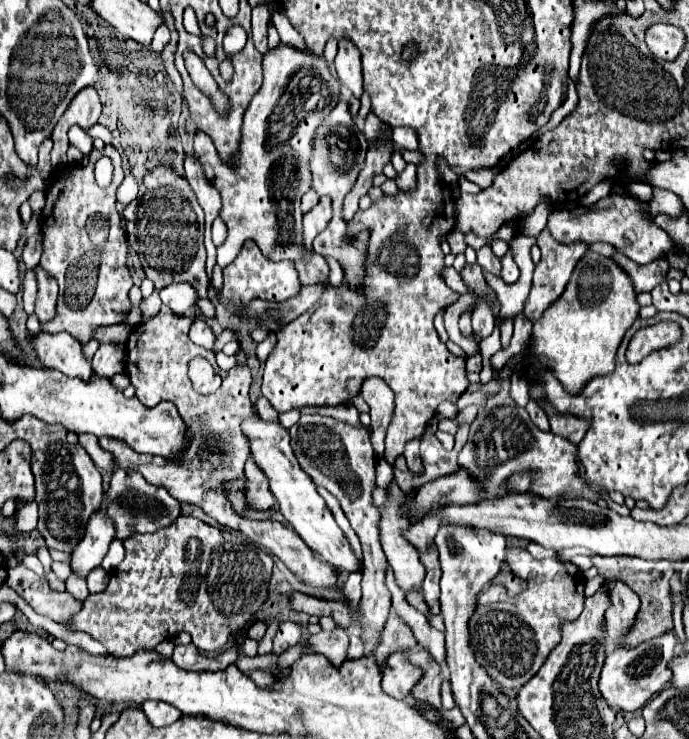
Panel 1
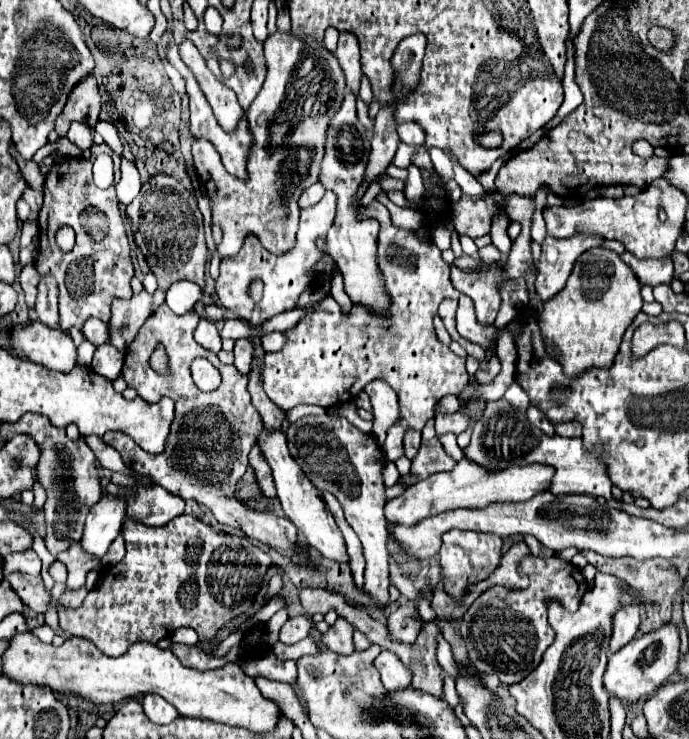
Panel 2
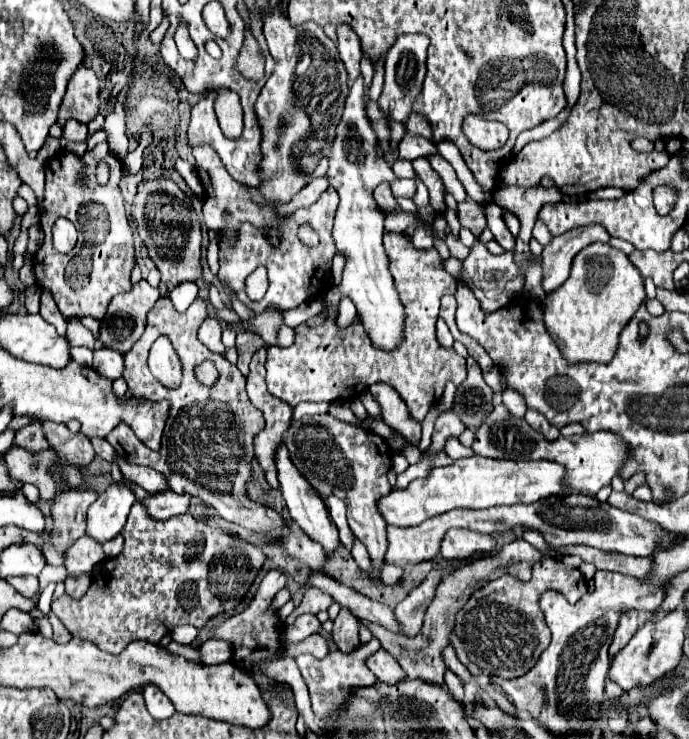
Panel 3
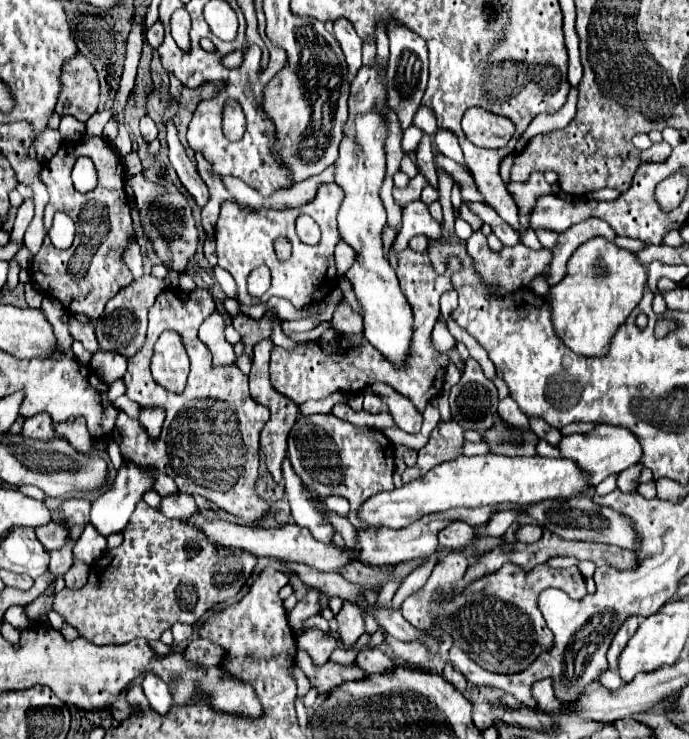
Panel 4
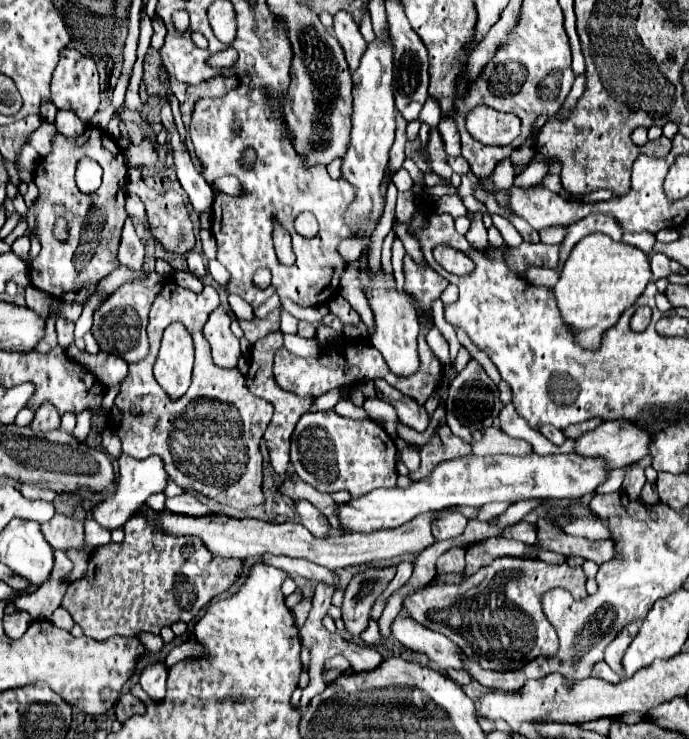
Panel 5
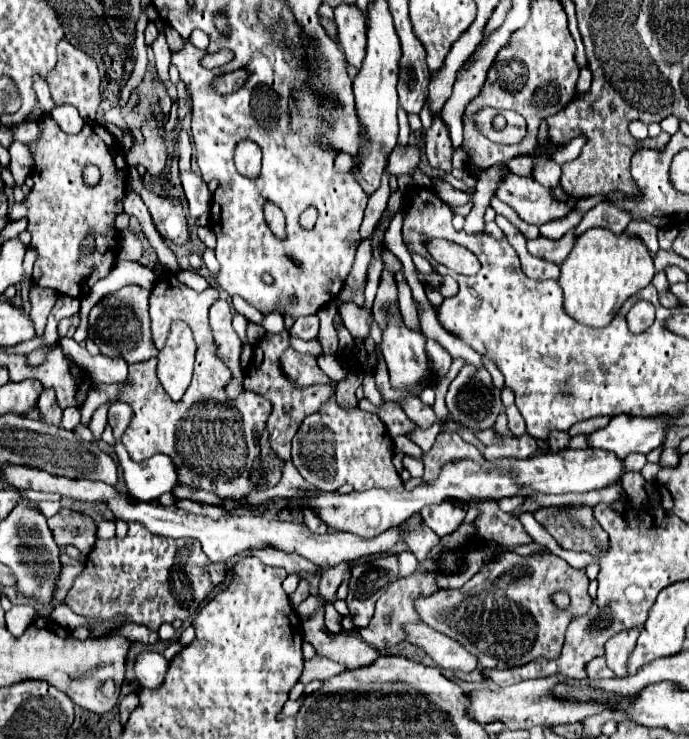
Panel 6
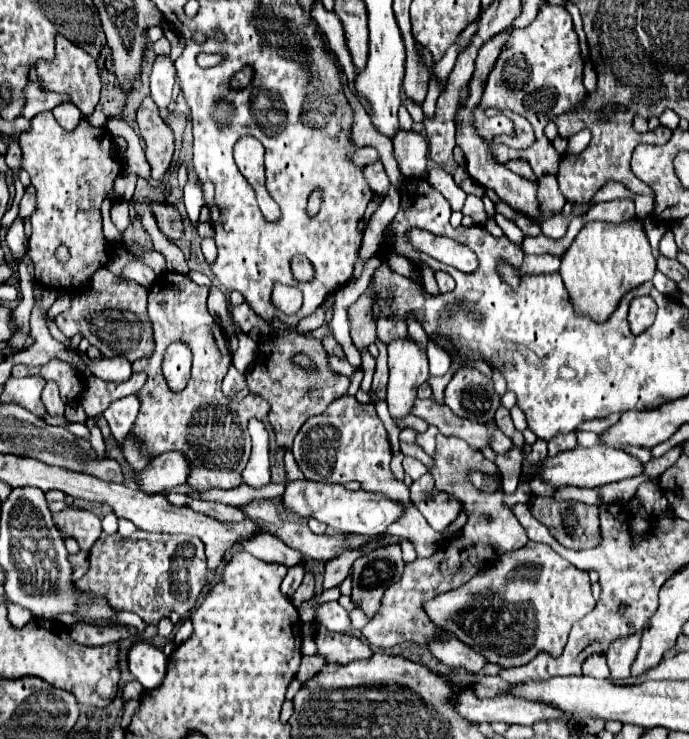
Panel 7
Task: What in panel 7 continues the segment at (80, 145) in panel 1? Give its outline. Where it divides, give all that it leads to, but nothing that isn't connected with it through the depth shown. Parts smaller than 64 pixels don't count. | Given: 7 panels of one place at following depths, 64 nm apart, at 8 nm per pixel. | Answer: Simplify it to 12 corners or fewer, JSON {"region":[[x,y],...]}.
{"region":[[62,102],[52,110],[58,124],[74,130],[80,110],[72,102]]}

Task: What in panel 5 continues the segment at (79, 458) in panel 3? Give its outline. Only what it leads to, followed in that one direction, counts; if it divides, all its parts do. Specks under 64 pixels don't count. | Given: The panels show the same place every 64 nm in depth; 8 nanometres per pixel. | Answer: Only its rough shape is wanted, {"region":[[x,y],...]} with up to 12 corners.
{"region":[[80,412],[74,436],[84,442],[92,428],[92,412]]}

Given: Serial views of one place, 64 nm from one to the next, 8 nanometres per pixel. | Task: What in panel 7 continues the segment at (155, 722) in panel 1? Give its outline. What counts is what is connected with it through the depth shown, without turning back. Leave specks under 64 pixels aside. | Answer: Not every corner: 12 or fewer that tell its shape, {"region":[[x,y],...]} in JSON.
{"region":[[144,640],[128,650],[128,668],[146,690],[166,676],[166,654]]}

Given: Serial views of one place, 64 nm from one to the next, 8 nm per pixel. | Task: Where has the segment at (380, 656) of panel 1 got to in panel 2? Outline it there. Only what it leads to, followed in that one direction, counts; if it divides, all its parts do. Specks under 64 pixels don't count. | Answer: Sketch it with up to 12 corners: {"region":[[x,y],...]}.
{"region":[[414,600],[390,612],[388,630],[394,640],[416,640],[422,622]]}

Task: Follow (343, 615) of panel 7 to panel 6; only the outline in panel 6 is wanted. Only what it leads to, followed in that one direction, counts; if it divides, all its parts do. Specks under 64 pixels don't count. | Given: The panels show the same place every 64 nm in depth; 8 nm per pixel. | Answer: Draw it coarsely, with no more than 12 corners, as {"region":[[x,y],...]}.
{"region":[[326,604],[326,628],[342,632],[342,614],[334,604]]}

